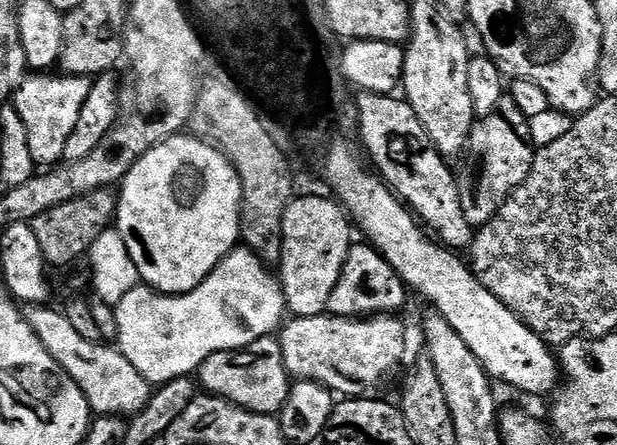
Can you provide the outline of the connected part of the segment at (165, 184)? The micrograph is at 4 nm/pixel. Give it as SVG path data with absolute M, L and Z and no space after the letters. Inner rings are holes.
M189 133L171 134L170 138L159 143L148 153L140 155L130 166L130 172L122 178L118 196L116 229L124 237L124 245L128 245L132 261L136 261L141 282L153 287L155 291L161 291L164 295L186 295L192 289L196 289L220 265L222 258L239 246L242 234L242 182L229 159L213 143L205 139L199 139Z

